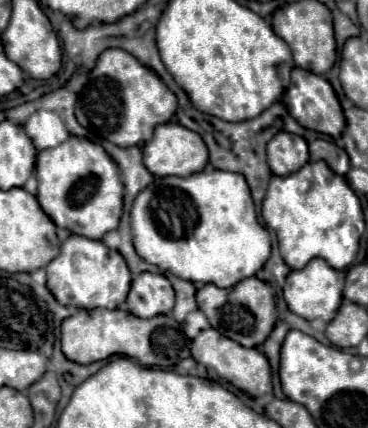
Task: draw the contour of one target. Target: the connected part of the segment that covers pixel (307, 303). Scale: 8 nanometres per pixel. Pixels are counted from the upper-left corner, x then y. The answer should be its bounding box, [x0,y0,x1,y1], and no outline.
[283,259,343,321]

